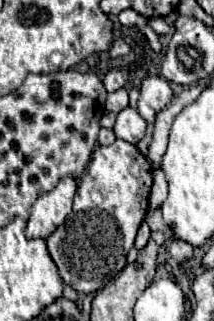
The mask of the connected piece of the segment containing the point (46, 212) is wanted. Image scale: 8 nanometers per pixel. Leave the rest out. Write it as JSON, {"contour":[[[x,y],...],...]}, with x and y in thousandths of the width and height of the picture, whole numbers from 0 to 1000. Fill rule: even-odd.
{"contour":[[[294,555],[238,598],[182,611],[173,629],[154,636],[117,735],[210,748],[229,729],[248,729],[248,717],[285,692],[304,692],[341,636],[350,592],[360,592],[350,561]]]}

